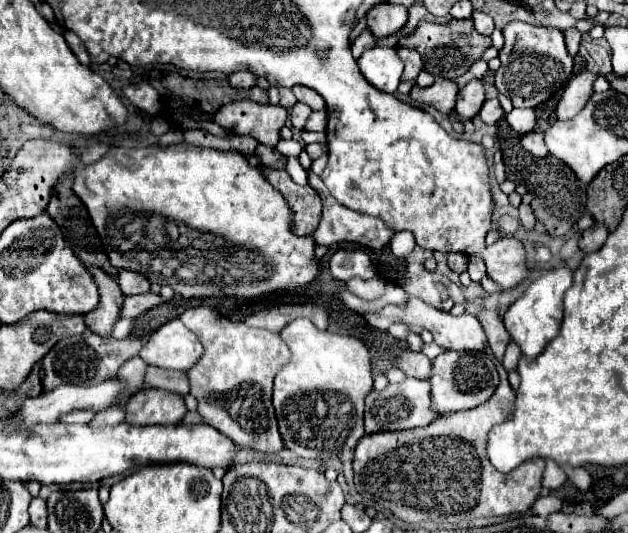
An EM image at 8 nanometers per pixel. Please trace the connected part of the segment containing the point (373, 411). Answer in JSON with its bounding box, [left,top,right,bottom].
[364,377,440,435]

